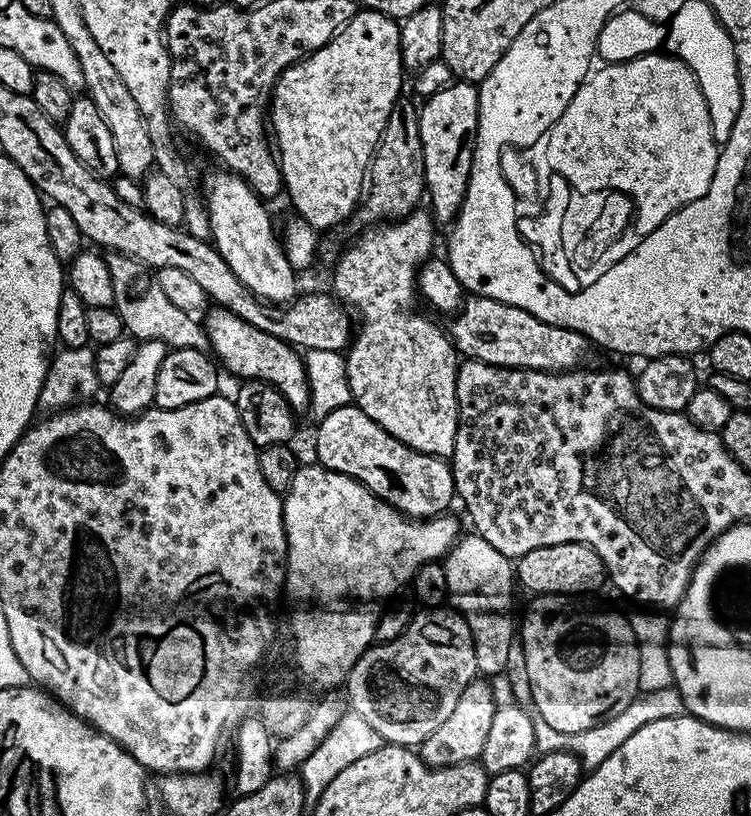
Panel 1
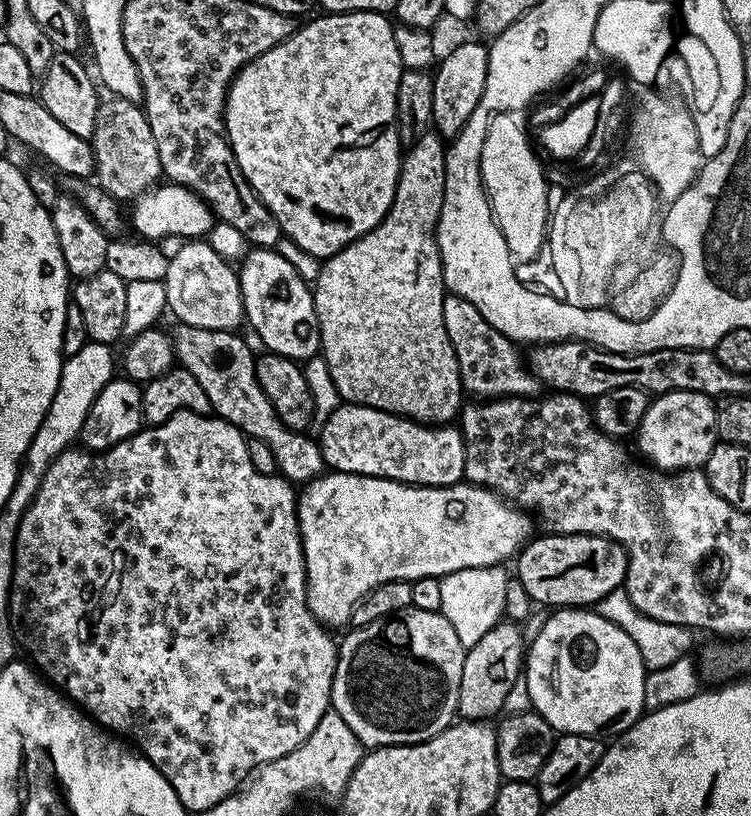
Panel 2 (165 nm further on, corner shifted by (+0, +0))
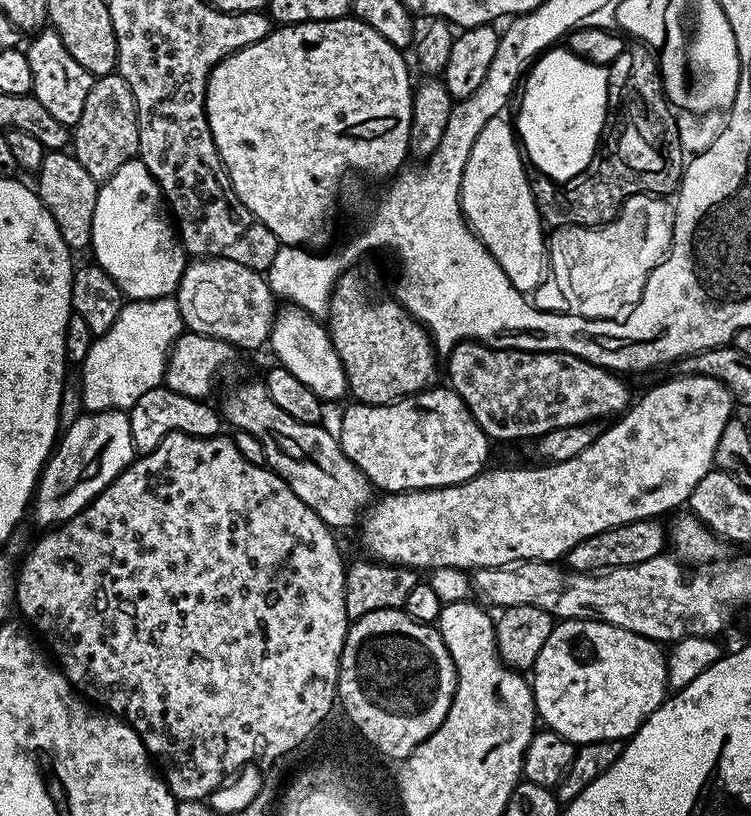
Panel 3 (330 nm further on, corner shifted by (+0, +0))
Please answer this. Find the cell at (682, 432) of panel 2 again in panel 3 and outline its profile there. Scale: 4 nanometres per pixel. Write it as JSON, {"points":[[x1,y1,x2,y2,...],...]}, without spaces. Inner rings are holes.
{"points":[[677,375,676,380,668,380,665,384,656,384,640,401,633,403,617,419,612,422,609,428,605,427,600,433,600,437,578,458,570,458,566,462,557,464,541,463,541,468,492,468,475,476,472,480,467,480,464,484,455,484,445,488,426,488,415,492,393,492,381,495,381,500,367,509,363,517,364,524,364,548,369,557,378,560,382,564,399,564,401,568,413,570,433,570,440,567,452,567,463,570,475,570,478,568,502,568,506,564,514,564,522,560,546,560,549,562,559,561,567,557,568,552,574,546,578,546,586,538,596,536,599,532,605,532,608,528,617,528,623,524,629,524,635,520,651,520,660,518,663,512,671,513,681,506,687,505,688,495,702,482,702,478,707,472,713,471,714,446,718,446,718,438,722,435,722,426,726,426,728,420,733,419,734,401,732,395,718,382,709,376,682,376]]}

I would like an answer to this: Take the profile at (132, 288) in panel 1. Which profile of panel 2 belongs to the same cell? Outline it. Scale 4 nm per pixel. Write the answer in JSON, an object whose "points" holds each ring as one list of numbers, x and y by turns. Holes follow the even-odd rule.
{"points":[[177,323,175,327,176,332,171,333,171,338,179,367,198,378,206,398,210,398,210,406,215,415,239,428,245,437,266,442,266,446,274,450,276,467,285,480,307,482,325,471,326,465,319,443,311,435,290,430,274,414,256,377,254,351,242,337,236,336,240,334,232,330,202,330,198,326,186,326,182,323]]}

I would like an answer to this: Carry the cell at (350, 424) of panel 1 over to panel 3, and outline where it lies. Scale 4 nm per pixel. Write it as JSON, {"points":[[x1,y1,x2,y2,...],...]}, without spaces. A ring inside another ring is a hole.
{"points":[[433,386,416,392,413,396,403,396,392,404,349,403,344,417,340,420,338,439,346,458,366,474,368,481,385,493,415,492,426,488,445,488,464,484,485,471,490,441,485,432,474,422,470,410,453,392,451,387]]}

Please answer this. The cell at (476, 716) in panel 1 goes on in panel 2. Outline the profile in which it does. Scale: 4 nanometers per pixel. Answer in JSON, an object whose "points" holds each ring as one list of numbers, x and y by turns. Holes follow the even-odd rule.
{"points":[[501,622,464,653,462,686,458,686,457,713,468,722,488,722,505,711,508,695,521,683,526,663,526,636,519,623]]}

